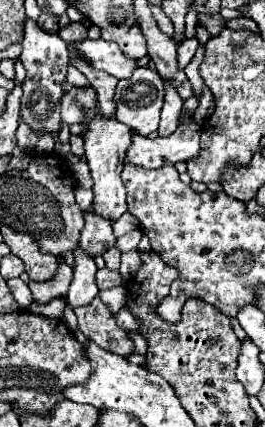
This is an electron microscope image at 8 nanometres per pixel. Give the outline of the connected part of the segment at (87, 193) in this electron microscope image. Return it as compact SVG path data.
M77 187L75 189L75 199L77 199L77 205L81 207L81 211L87 211L91 207L91 201L93 201L93 191Z

